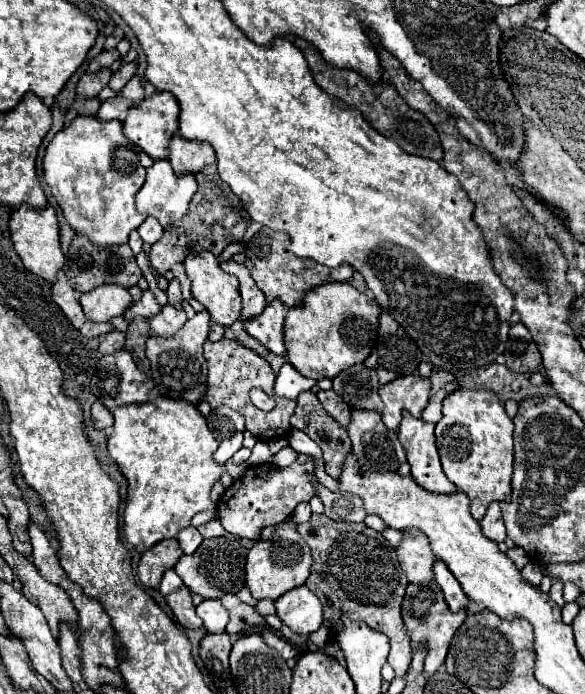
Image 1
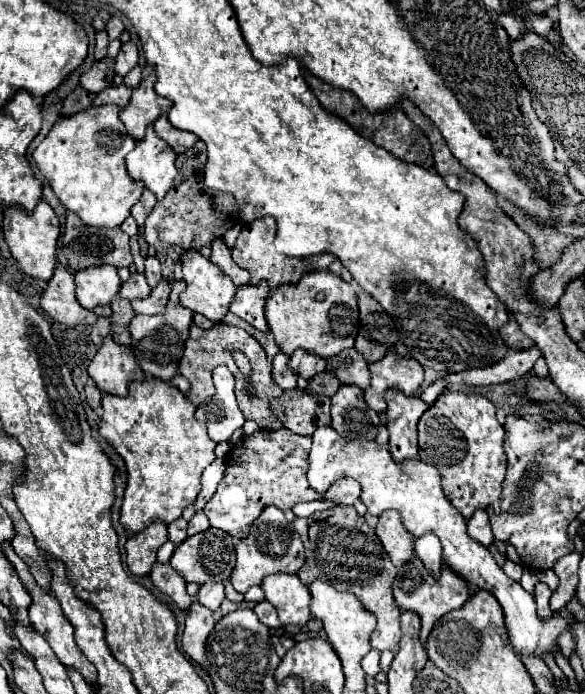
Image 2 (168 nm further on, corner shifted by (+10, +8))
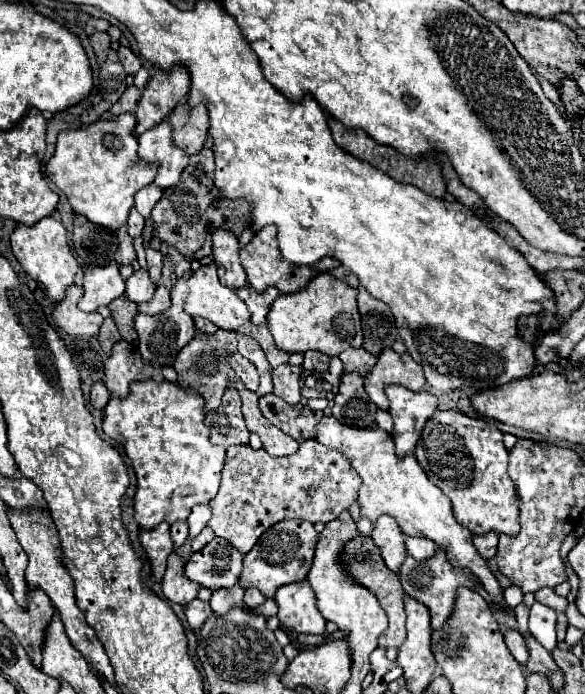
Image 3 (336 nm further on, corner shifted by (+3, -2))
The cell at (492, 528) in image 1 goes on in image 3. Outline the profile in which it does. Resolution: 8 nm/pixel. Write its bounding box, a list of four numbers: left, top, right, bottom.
[475,532,499,560]

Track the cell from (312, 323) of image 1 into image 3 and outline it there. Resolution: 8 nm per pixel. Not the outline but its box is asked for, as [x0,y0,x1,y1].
[267,272,363,356]

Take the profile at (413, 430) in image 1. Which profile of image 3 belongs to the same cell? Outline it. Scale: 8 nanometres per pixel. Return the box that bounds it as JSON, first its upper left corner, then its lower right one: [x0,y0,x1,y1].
[385,386,437,458]

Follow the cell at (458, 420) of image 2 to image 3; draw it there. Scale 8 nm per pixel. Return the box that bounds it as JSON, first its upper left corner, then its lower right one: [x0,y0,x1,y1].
[415,420,519,534]

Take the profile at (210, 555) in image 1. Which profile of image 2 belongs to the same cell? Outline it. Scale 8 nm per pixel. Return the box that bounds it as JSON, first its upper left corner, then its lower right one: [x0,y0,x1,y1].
[170,528,240,584]

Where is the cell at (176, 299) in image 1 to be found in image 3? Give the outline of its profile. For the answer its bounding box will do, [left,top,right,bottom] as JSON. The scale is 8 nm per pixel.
[145,244,163,282]

